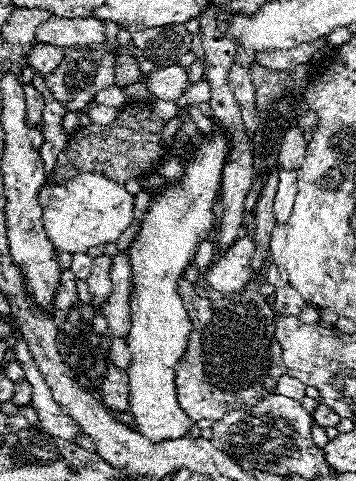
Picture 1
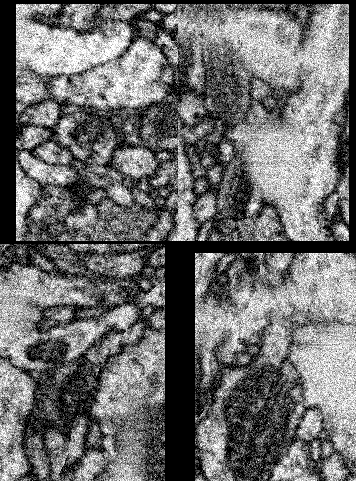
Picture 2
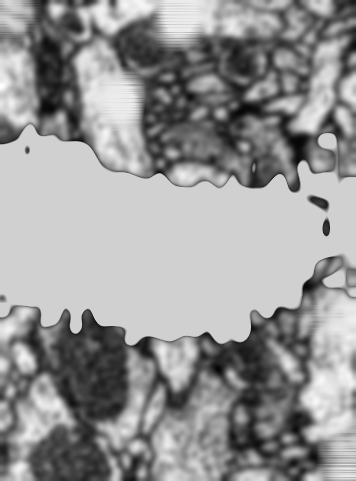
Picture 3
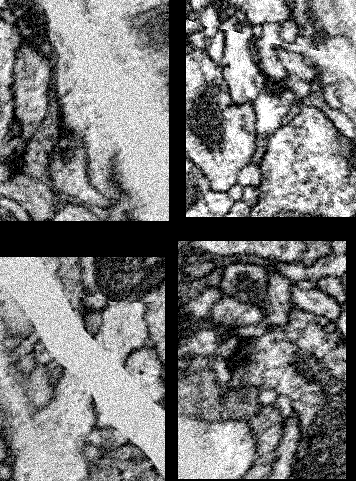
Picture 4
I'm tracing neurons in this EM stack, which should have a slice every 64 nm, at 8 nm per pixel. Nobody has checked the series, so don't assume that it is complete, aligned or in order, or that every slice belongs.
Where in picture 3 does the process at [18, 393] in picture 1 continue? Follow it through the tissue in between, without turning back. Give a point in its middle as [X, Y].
[292, 367]

